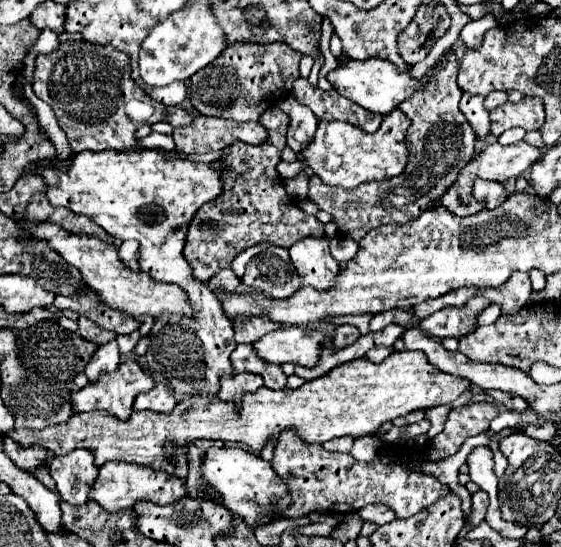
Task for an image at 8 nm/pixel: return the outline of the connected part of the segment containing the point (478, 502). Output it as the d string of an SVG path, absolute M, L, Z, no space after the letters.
M477 492L477 494L473 494L473 512L471 512L471 516L467 518L467 524L471 524L471 526L477 526L479 522L483 522L483 518L485 518L487 512L487 506L489 506L489 496L487 496L487 492Z

